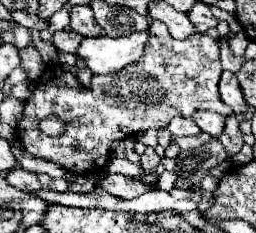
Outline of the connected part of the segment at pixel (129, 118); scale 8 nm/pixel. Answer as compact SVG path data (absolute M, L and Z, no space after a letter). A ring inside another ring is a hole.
M153 20L149 26L149 42L145 44L139 62L125 66L125 70L119 70L113 76L93 76L91 88L83 88L73 74L63 72L61 68L55 72L55 66L59 64L49 64L37 80L33 94L27 98L17 136L25 152L55 162L73 174L105 168L113 142L149 128L165 128L177 116L191 116L197 110L233 116L233 110L229 110L217 94L217 78L221 78L223 72L219 42L207 34L175 40L163 22ZM73 96L77 96L77 104ZM47 116L57 116L65 122L65 132L61 136L49 138L39 132L39 122Z

